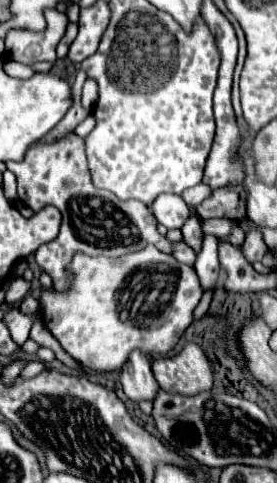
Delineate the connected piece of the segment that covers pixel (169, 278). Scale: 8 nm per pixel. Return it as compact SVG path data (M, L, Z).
M146 246L138 252L124 254L118 258L92 258L78 254L68 264L68 272L68 290L42 290L38 300L42 322L74 360L98 372L120 370L132 350L140 350L146 356L168 354L178 344L184 330L192 324L192 312L202 298L202 286L194 268L180 264L178 260L174 260L174 256L160 252L156 246Z

